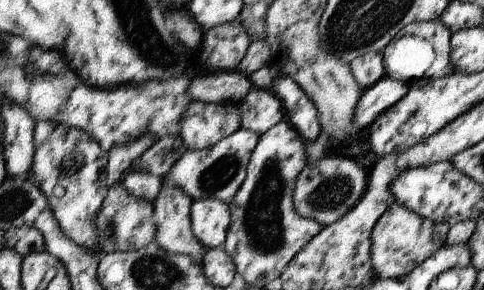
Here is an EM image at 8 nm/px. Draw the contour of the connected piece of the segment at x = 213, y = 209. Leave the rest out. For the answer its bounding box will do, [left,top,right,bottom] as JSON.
[192,199,232,250]

